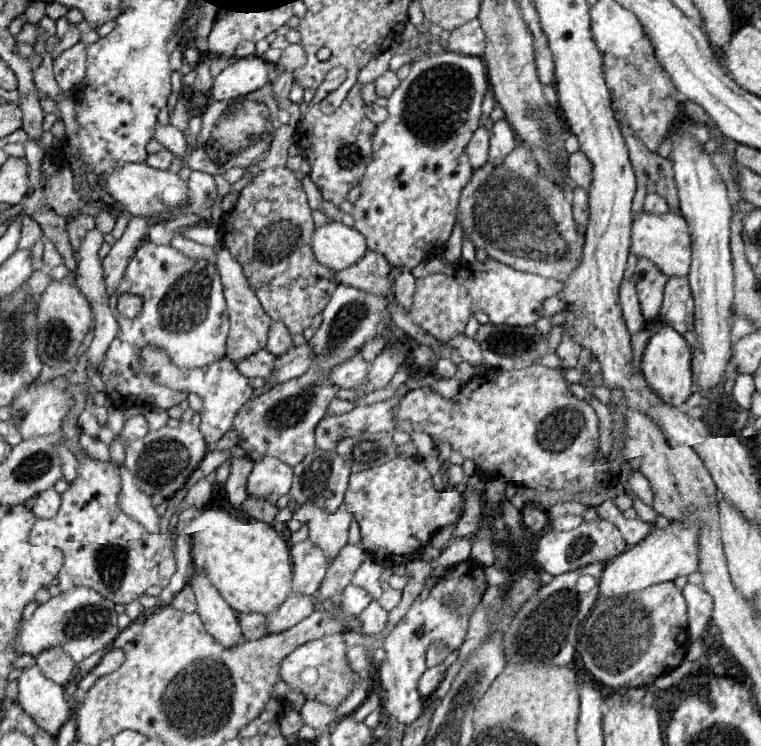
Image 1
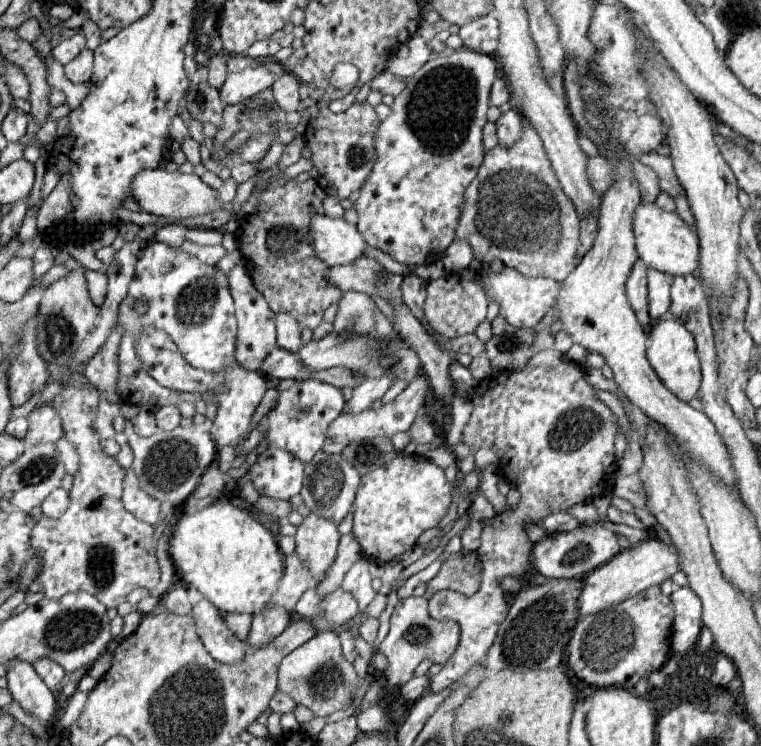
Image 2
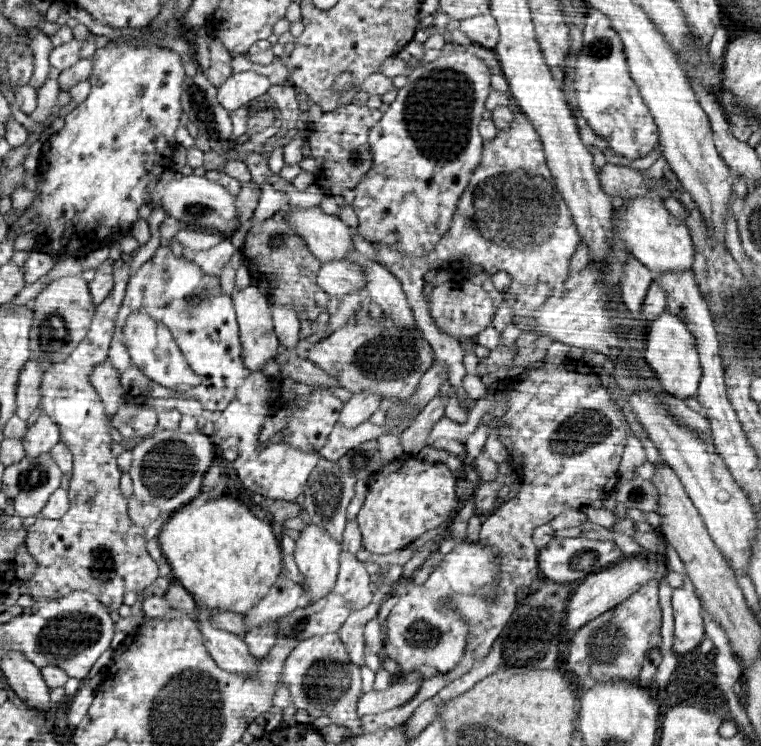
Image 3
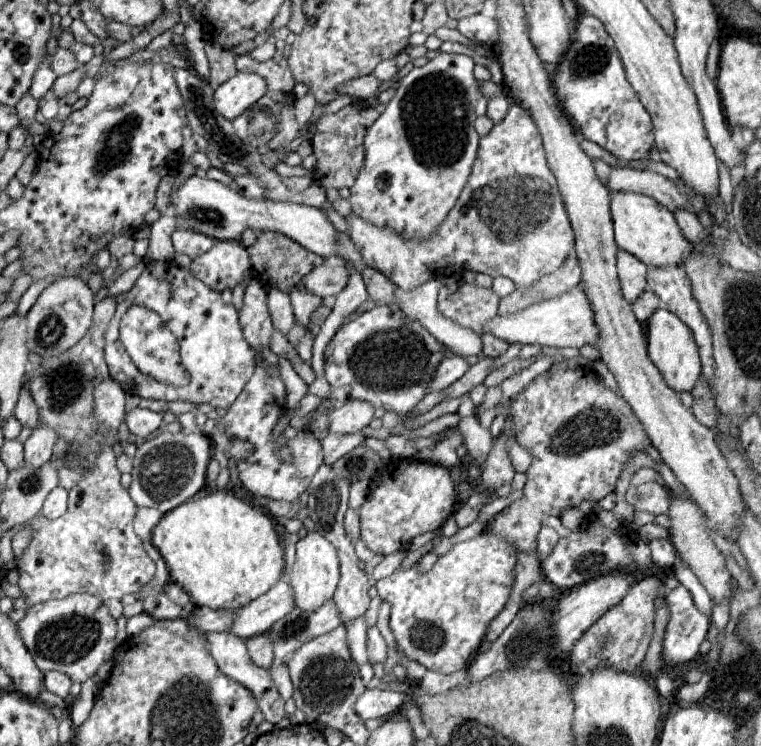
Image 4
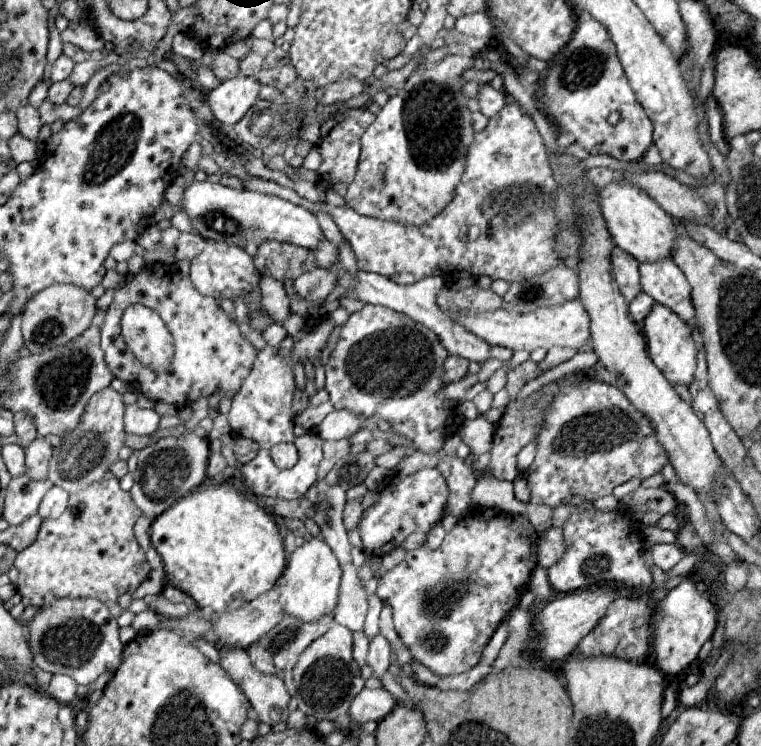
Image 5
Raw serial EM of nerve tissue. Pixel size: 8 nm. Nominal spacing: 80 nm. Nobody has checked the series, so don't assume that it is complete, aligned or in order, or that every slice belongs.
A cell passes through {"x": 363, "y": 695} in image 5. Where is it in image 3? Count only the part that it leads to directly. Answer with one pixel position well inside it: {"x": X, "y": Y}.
{"x": 395, "y": 695}

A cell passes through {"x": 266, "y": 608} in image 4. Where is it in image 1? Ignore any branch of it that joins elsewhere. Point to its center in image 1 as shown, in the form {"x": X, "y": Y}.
{"x": 311, "y": 564}

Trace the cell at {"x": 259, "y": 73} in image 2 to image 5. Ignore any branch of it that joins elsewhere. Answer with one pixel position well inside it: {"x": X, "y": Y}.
{"x": 229, "y": 103}

